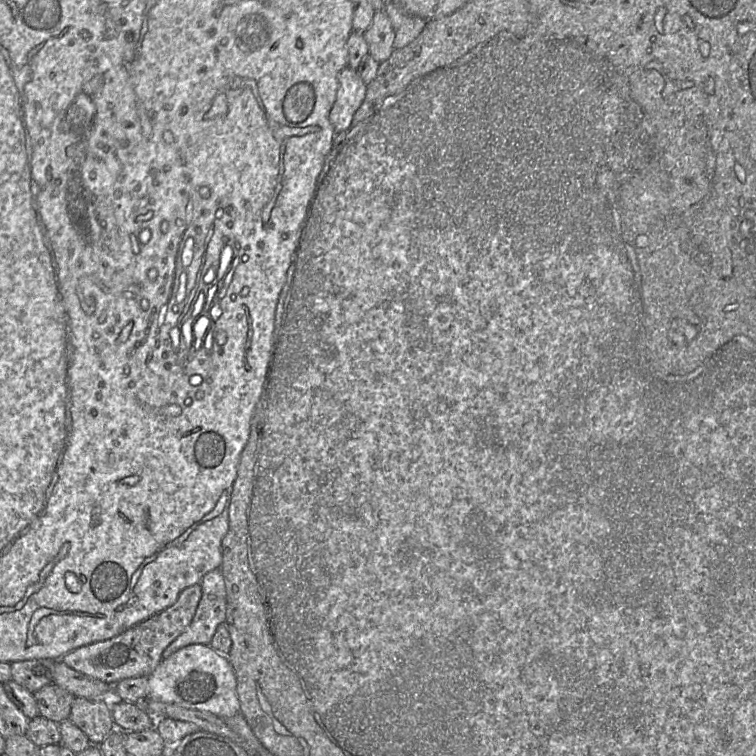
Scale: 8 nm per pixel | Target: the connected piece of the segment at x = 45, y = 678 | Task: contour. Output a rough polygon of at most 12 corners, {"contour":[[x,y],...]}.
{"contour":[[56,661],[10,663],[12,680],[35,693],[53,683]]}

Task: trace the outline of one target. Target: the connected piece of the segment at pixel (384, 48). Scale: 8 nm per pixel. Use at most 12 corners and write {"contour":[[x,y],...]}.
{"contour":[[385,9],[363,35],[378,63],[391,56],[395,32]]}

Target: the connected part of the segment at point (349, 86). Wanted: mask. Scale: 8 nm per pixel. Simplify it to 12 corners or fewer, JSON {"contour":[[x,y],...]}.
{"contour":[[347,66],[338,74],[329,120],[336,133],[351,125],[367,85]]}

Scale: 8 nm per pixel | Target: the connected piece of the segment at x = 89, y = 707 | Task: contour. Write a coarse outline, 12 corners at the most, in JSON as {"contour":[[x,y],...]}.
{"contour":[[75,697],[69,720],[101,744],[116,729],[111,697]]}

